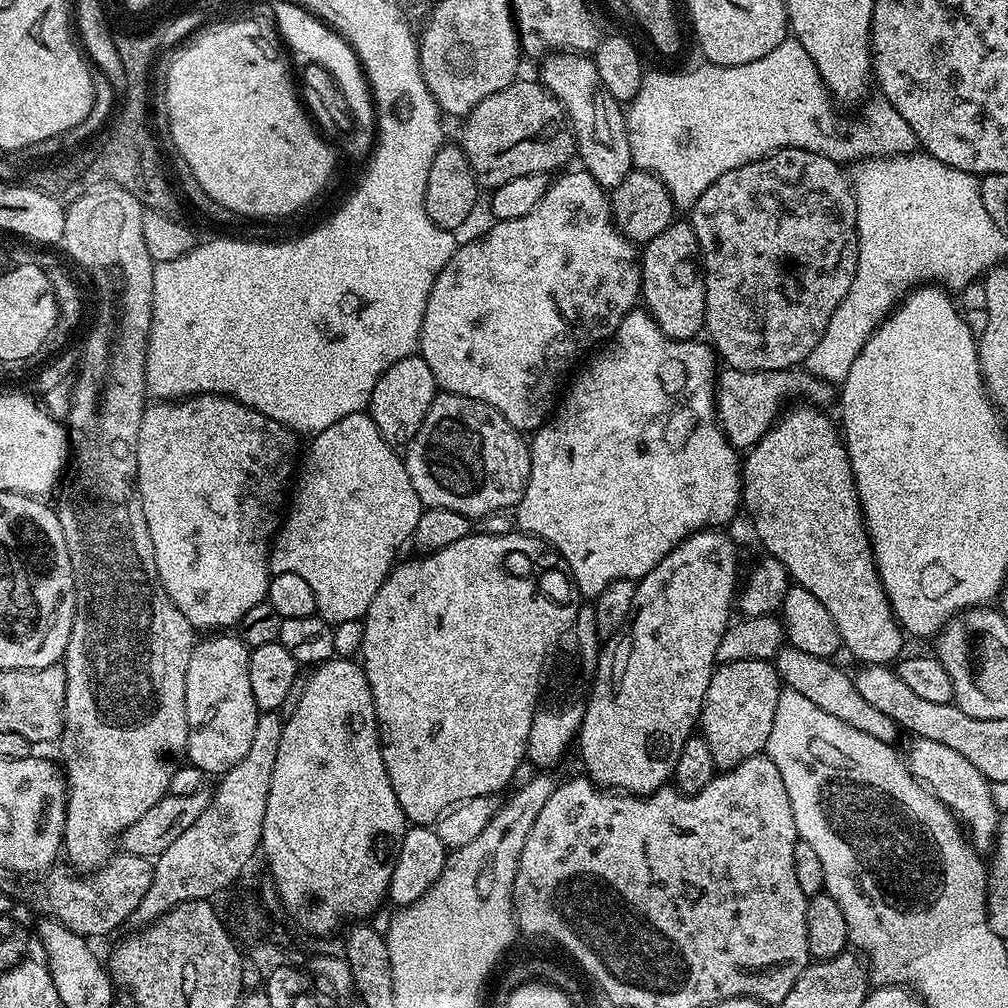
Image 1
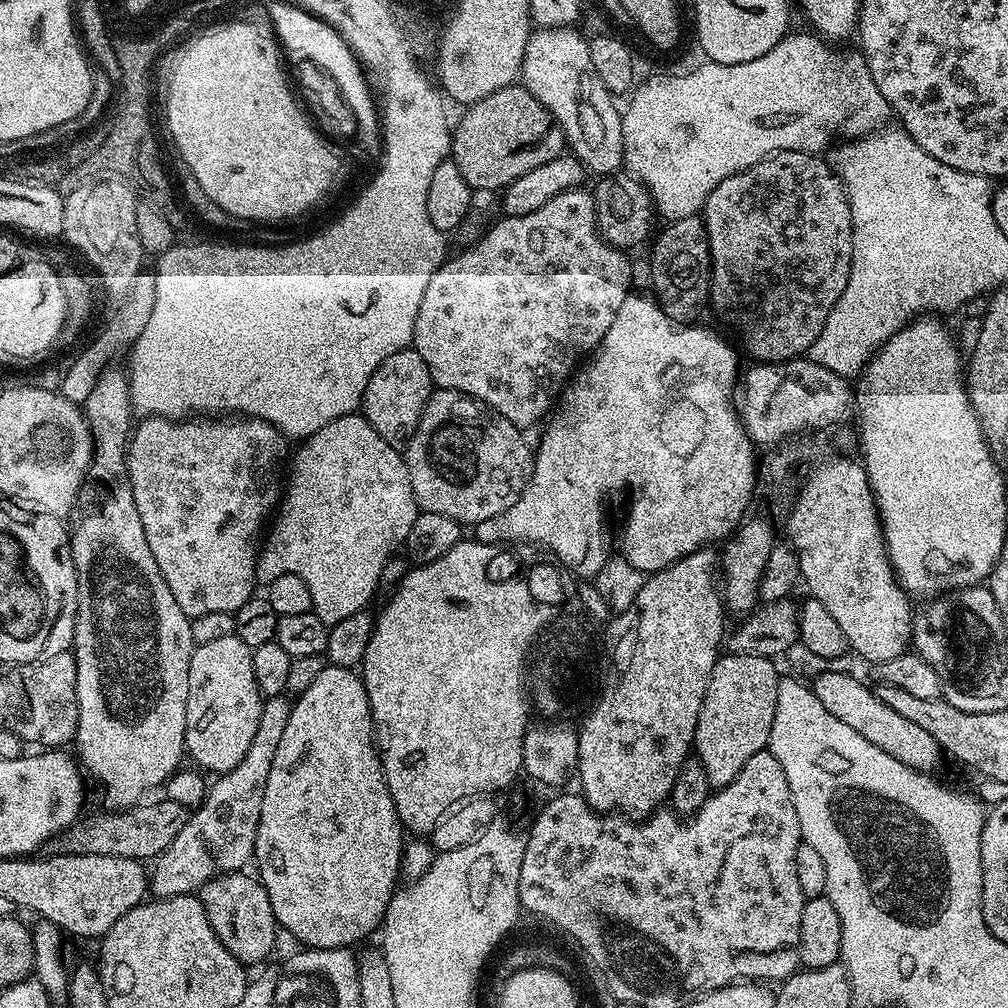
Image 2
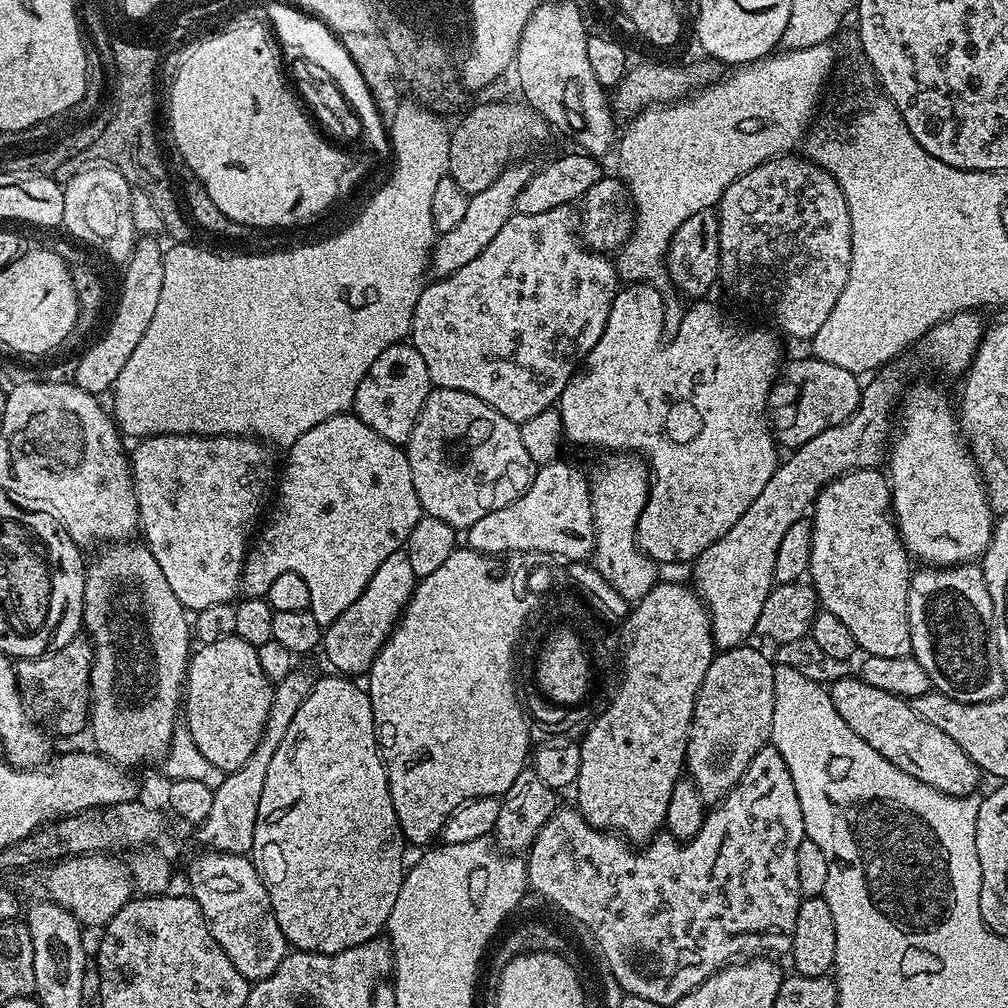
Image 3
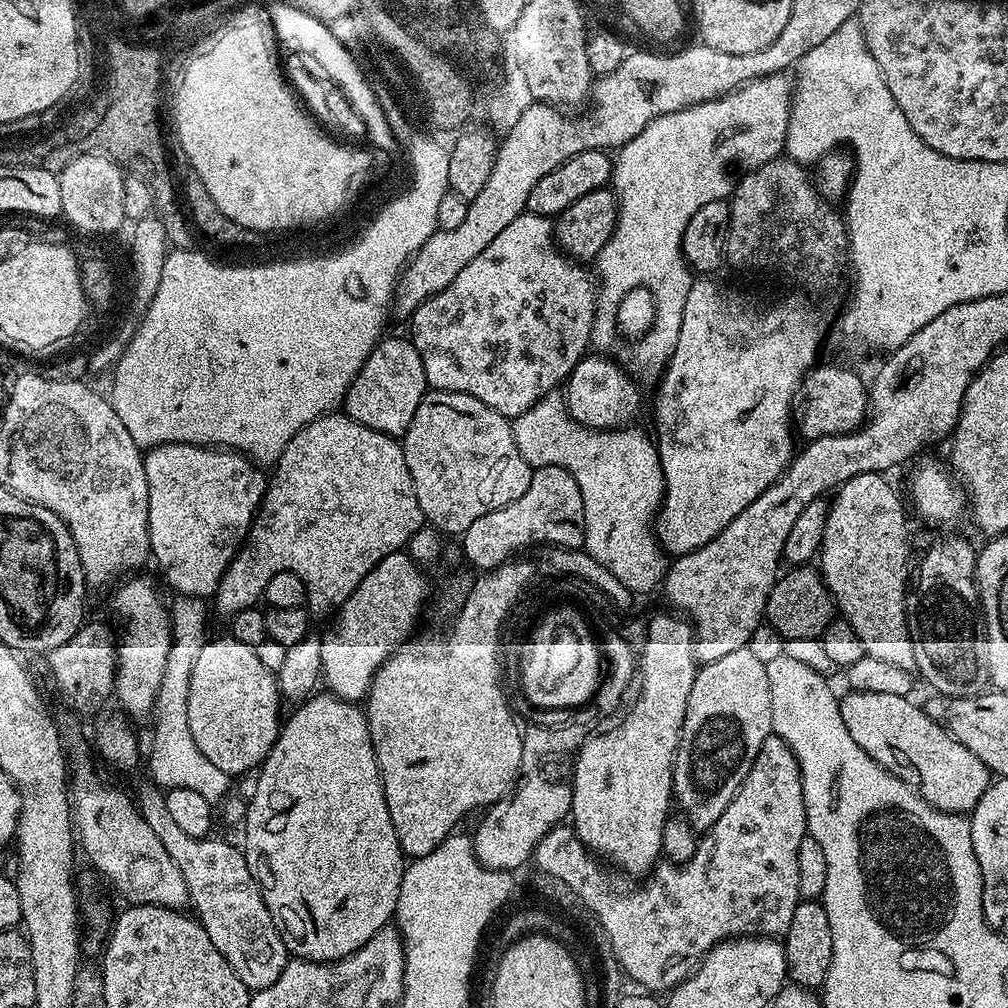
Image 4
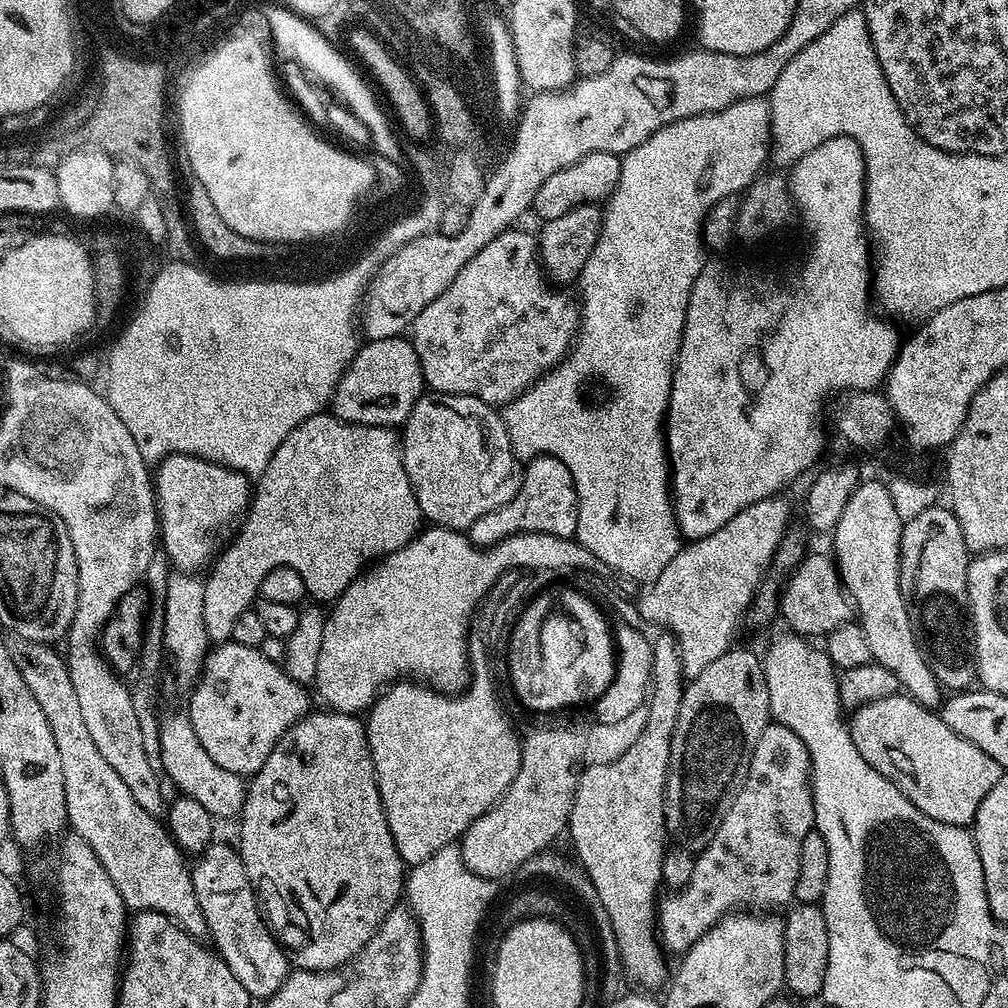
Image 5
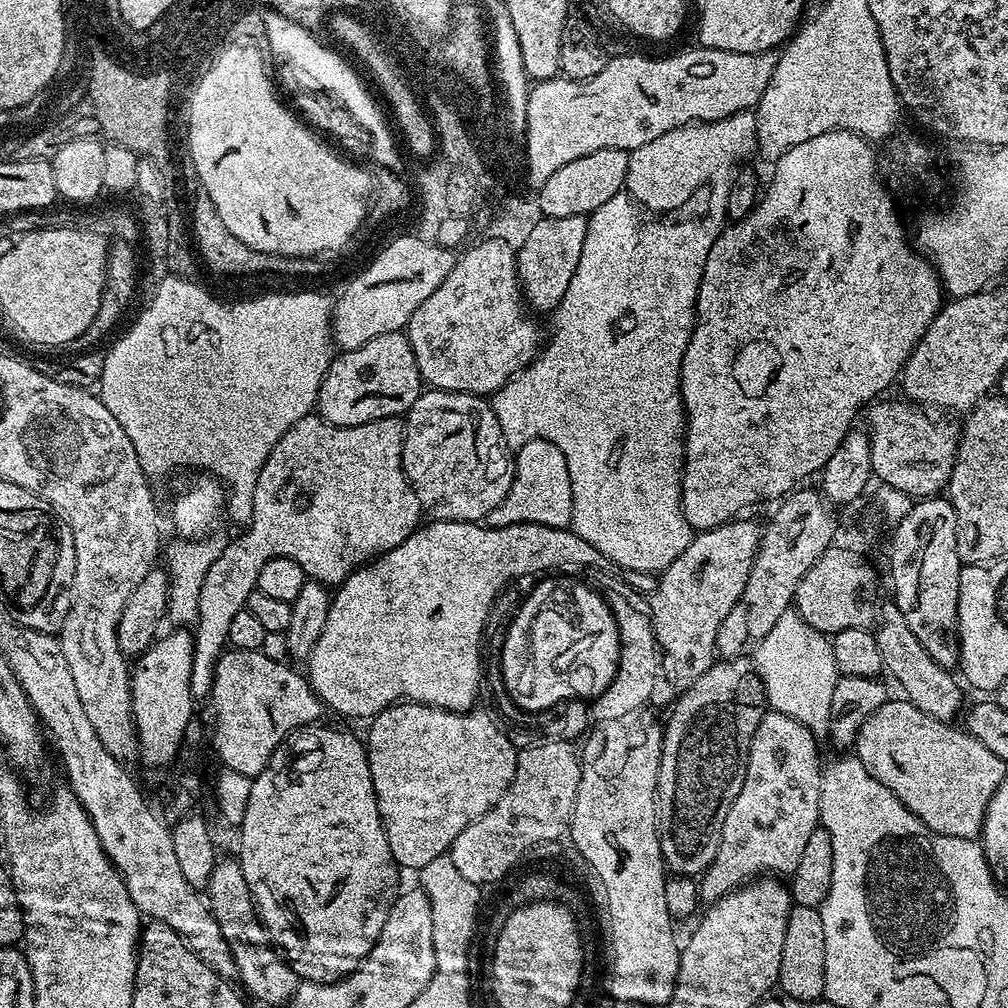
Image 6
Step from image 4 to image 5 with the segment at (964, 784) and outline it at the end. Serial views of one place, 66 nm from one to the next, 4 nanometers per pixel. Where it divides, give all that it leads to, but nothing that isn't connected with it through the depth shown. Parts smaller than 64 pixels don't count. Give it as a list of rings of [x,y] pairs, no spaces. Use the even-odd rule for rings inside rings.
[[[907,694],[878,698],[857,708],[851,713],[848,733],[852,736],[854,746],[858,746],[858,754],[862,754],[862,758],[866,758],[866,762],[870,762],[878,774],[890,778],[890,782],[894,782],[894,786],[898,786],[898,790],[902,790],[902,794],[906,794],[906,798],[910,798],[910,802],[922,810],[922,814],[930,814],[934,822],[959,828],[971,825],[982,800],[994,789],[1002,773],[1000,764],[994,762],[990,754],[982,754],[974,742],[966,742],[966,738],[954,734],[954,730],[950,730],[950,726],[946,726],[946,722],[942,722],[933,709],[923,708]]]

